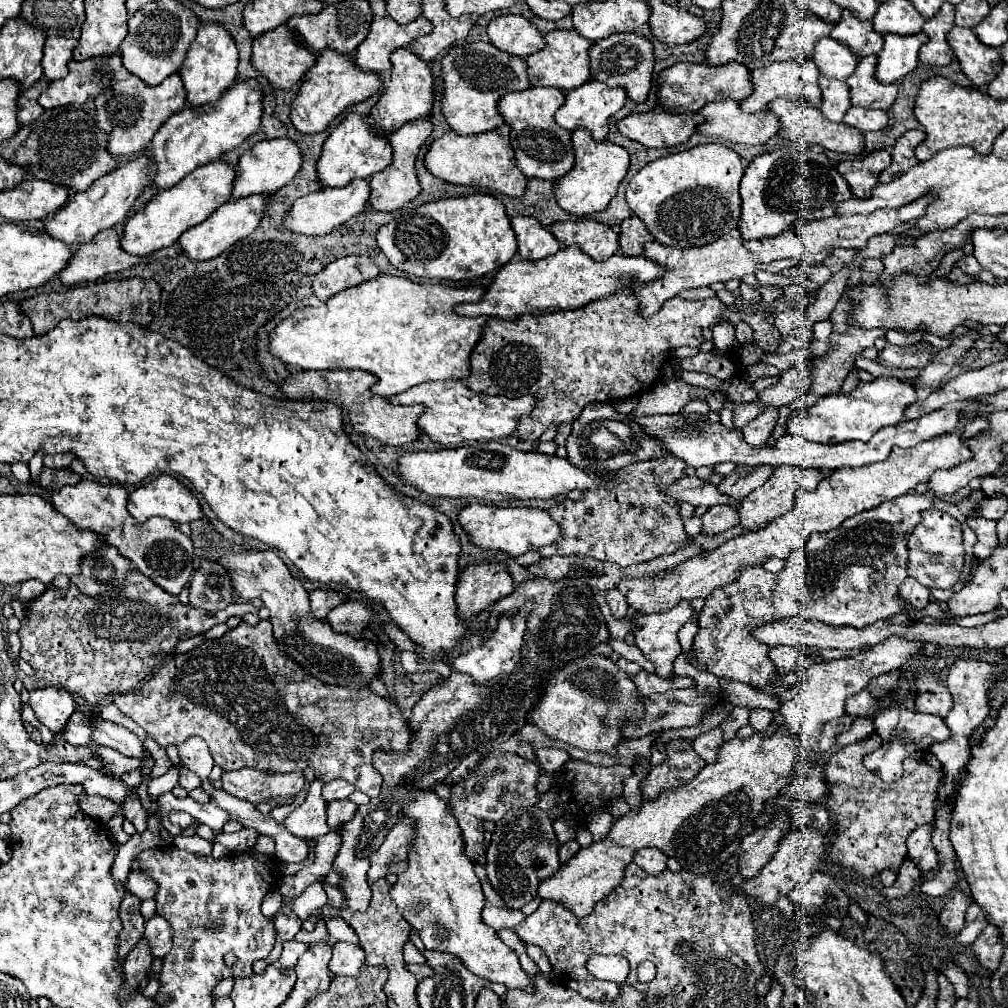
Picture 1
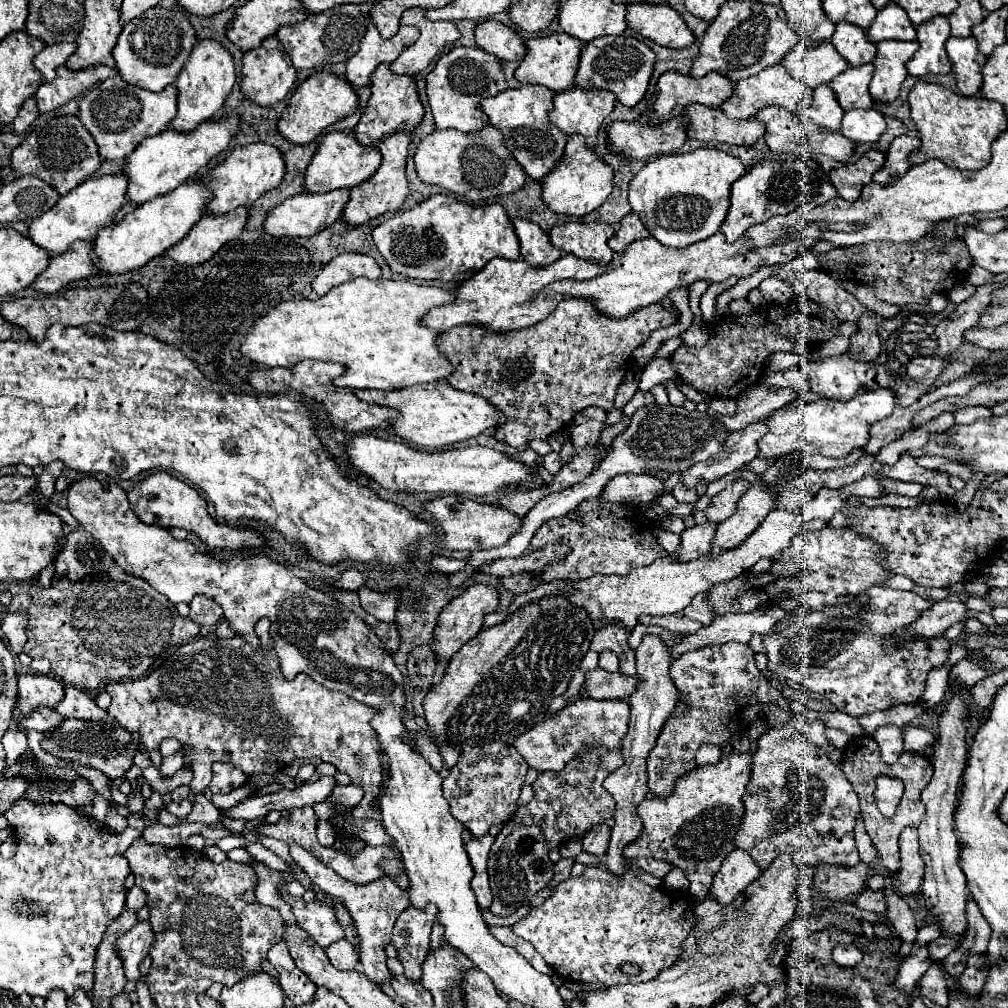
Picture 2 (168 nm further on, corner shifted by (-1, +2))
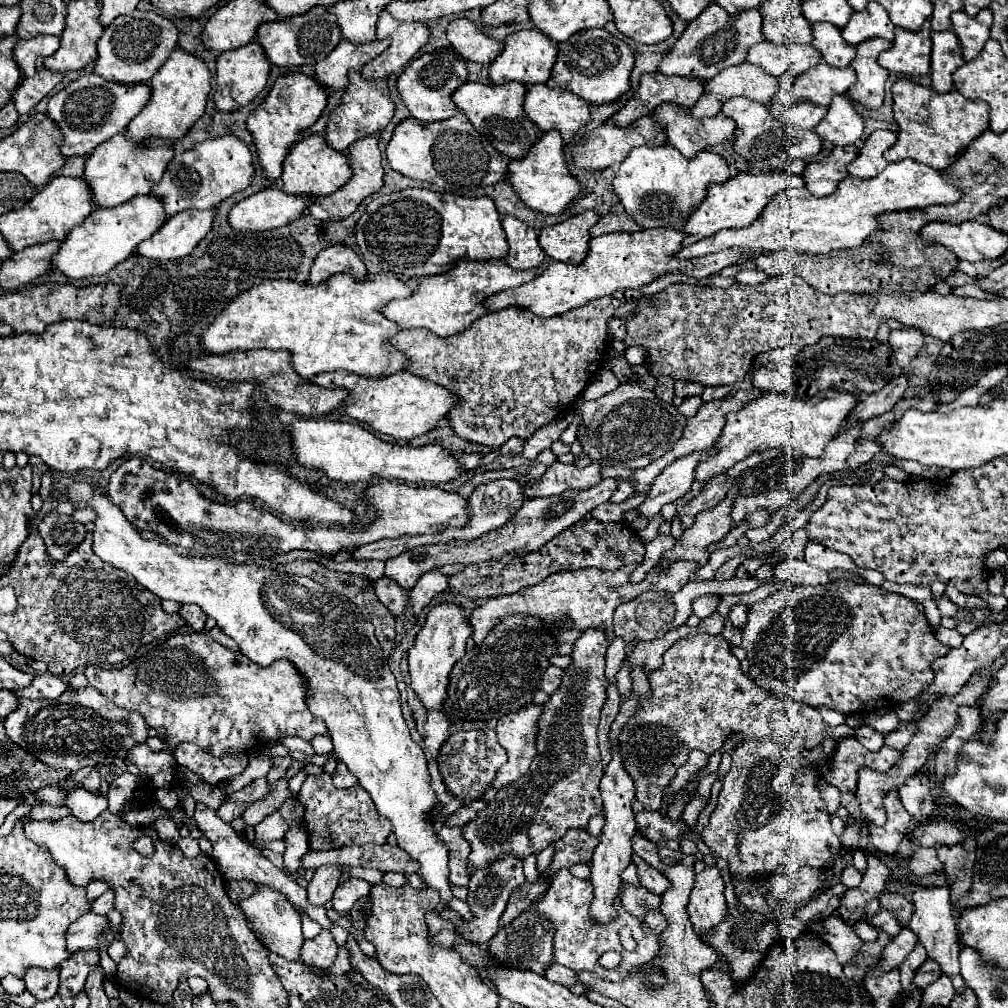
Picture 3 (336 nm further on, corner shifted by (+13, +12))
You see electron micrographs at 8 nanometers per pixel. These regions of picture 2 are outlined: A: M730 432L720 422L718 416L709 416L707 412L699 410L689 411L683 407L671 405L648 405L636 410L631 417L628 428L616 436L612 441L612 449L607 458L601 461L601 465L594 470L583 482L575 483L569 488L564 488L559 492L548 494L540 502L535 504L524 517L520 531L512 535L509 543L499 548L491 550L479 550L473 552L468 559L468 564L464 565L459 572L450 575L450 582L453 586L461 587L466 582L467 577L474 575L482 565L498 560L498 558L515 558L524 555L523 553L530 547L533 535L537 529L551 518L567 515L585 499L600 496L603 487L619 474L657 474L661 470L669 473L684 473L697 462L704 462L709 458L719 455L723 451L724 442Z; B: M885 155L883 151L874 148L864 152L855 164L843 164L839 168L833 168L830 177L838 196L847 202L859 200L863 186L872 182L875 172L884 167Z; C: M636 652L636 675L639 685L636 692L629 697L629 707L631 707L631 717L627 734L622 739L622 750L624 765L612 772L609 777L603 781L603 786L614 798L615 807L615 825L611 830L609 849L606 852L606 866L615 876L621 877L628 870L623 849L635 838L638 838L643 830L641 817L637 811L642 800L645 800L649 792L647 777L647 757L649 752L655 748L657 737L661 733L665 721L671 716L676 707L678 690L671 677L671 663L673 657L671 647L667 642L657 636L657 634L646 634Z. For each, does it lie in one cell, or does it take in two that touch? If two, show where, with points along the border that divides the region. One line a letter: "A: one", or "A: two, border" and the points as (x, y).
A: one
B: one
C: one

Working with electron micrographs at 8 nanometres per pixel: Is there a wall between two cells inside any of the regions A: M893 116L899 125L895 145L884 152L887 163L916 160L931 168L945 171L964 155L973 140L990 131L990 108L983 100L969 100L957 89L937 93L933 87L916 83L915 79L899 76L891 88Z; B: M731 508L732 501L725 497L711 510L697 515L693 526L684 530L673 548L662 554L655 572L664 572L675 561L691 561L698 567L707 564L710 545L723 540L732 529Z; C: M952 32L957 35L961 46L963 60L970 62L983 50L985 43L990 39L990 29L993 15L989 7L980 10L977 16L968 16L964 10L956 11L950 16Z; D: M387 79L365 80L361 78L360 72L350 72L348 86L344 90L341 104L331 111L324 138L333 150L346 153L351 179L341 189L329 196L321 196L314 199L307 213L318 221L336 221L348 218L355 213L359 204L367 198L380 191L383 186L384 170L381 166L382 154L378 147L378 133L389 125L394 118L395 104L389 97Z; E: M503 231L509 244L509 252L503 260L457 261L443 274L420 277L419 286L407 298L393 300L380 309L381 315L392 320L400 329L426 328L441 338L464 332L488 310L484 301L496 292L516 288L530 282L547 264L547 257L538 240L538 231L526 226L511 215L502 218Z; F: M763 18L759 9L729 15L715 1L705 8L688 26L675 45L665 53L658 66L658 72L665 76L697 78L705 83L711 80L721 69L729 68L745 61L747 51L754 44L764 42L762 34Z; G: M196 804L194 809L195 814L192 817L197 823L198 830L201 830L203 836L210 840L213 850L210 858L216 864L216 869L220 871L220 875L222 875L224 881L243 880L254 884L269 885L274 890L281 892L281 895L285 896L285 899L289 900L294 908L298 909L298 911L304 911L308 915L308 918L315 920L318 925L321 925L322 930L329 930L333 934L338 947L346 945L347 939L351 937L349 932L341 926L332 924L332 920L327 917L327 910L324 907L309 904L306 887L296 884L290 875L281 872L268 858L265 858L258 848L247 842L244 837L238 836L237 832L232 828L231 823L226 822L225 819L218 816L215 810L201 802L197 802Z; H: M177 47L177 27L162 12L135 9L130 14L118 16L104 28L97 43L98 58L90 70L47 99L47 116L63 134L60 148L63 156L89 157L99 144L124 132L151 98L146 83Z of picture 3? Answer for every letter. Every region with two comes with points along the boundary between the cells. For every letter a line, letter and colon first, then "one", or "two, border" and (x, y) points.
A: one
B: one
C: one
D: two, border (377, 135), (367, 135), (357, 139), (346, 150), (346, 153)
E: two, border (505, 261), (515, 270), (525, 270), (533, 267), (540, 268)
F: one
G: one
H: two, border (90, 70), (109, 81), (145, 83)

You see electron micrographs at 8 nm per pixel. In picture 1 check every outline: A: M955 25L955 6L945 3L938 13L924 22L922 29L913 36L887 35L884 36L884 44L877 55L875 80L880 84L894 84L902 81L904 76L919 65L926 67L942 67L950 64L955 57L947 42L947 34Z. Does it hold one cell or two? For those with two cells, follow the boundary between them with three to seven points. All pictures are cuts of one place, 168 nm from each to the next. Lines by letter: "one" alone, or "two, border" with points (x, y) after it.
A: two, border (921, 30), (926, 40), (918, 50), (917, 59), (919, 64)

